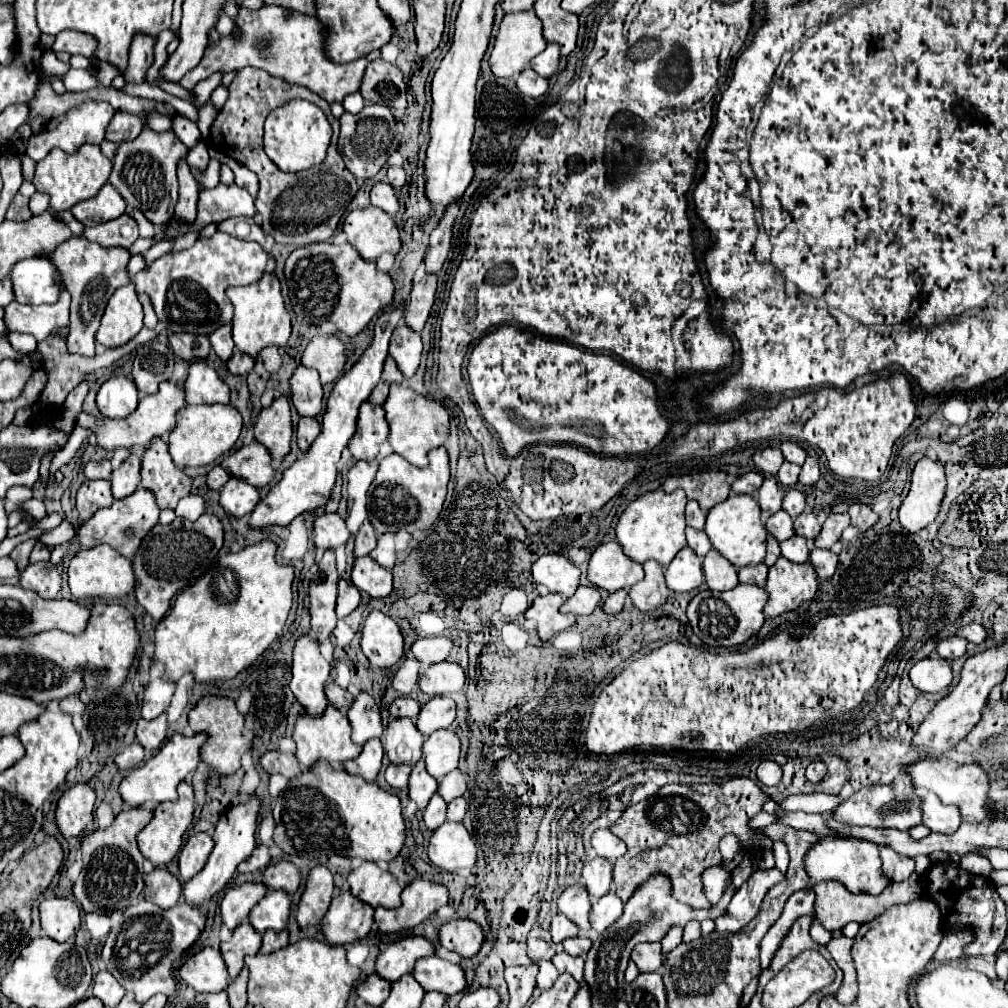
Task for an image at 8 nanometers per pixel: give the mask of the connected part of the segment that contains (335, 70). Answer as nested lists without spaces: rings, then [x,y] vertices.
[[[263,6],[261,10],[249,10],[249,8],[239,8],[237,16],[239,28],[243,30],[241,40],[233,40],[231,36],[219,40],[215,48],[205,50],[203,60],[199,66],[189,70],[183,76],[183,88],[193,90],[197,82],[209,78],[213,72],[229,72],[235,68],[261,68],[273,76],[281,76],[287,82],[301,84],[327,102],[343,102],[347,94],[353,94],[361,86],[361,76],[367,68],[367,64],[375,58],[381,56],[379,50],[373,50],[371,54],[357,58],[347,64],[337,64],[327,58],[325,54],[325,38],[327,38],[327,26],[321,24],[319,18],[315,16],[305,16],[299,12],[293,12],[283,6]]]

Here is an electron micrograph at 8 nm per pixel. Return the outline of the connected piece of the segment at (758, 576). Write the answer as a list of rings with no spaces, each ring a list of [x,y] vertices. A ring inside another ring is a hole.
[[[761,562],[761,564],[755,564],[755,566],[745,566],[745,568],[739,568],[739,582],[741,582],[741,584],[765,586],[767,572],[769,572],[769,568],[767,568],[763,562]]]

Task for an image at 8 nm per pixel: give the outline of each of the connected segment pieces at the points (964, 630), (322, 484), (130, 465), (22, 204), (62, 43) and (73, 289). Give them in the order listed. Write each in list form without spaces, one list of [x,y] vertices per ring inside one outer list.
[[[969,624],[969,626],[961,626],[957,630],[957,636],[973,642],[973,644],[981,644],[987,638],[987,630],[981,624]]]
[[[395,308],[395,310],[379,316],[371,346],[353,364],[353,368],[339,378],[339,382],[335,384],[335,388],[333,388],[333,392],[331,392],[331,396],[327,400],[327,412],[323,416],[323,426],[321,426],[319,438],[313,442],[309,452],[301,454],[299,460],[291,468],[287,468],[283,472],[283,478],[275,486],[271,486],[271,490],[267,492],[267,498],[257,504],[257,508],[253,510],[253,516],[249,520],[249,524],[253,528],[263,528],[263,526],[269,526],[269,524],[287,526],[299,514],[315,510],[315,508],[323,506],[329,500],[329,494],[333,490],[335,476],[337,476],[337,462],[341,458],[343,448],[347,446],[347,442],[351,440],[351,436],[355,432],[357,410],[359,410],[361,402],[365,402],[369,398],[371,390],[379,382],[379,376],[381,376],[381,370],[383,370],[383,362],[387,358],[389,338],[393,334],[395,326],[399,324],[401,316],[403,316],[403,308]]]
[[[131,448],[129,458],[111,474],[111,490],[115,498],[125,498],[135,492],[139,486],[139,470],[141,470],[143,450]]]
[[[15,194],[9,210],[7,210],[7,218],[9,220],[27,220],[31,218],[31,212],[29,212],[29,200],[25,200],[25,196],[21,194]]]
[[[65,30],[59,32],[55,36],[55,44],[53,44],[53,52],[69,52],[69,54],[83,54],[85,58],[91,58],[95,52],[95,38],[89,34],[81,34],[81,32],[73,32],[73,30]]]
[[[71,236],[57,246],[57,250],[53,252],[53,260],[63,274],[65,288],[73,296],[67,348],[69,352],[81,356],[95,356],[95,332],[99,328],[105,304],[117,288],[131,282],[131,276],[127,272],[131,252],[127,252],[125,248],[103,248],[91,240],[85,240],[83,236]]]

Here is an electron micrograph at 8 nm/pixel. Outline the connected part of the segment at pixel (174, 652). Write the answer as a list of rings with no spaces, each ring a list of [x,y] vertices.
[[[261,540],[243,548],[241,552],[227,554],[219,558],[219,562],[207,570],[193,586],[177,594],[171,610],[155,628],[155,658],[165,664],[165,674],[169,680],[177,682],[185,672],[191,672],[197,682],[235,678],[275,642],[293,606],[291,586],[295,578],[295,568],[289,564],[279,564],[275,560],[275,552],[275,542]]]

